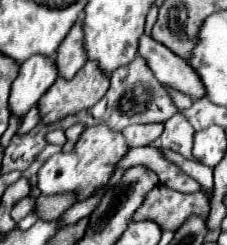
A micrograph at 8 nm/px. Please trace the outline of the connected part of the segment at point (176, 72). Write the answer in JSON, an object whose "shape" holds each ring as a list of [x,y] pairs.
{"shape":[[[143,34],[139,38],[139,52],[145,62],[149,62],[149,68],[153,70],[155,78],[163,84],[169,84],[185,94],[189,94],[193,100],[203,98],[203,86],[195,70],[187,64],[185,58],[173,54],[167,46],[161,46],[161,42],[153,40],[149,34]]]}

